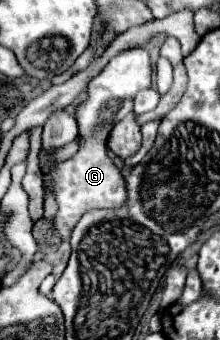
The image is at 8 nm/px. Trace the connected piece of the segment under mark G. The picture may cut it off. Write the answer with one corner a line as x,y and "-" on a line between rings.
136,48
122,52
110,60
110,64
88,84
90,96
78,104
76,108
76,124
78,124
78,152
50,168
48,176
52,178
52,186
44,188
44,196
50,190
54,200
58,202
58,210
52,218
52,226
44,232
46,244
60,244
70,240
78,218
90,210
108,208
116,210
126,206
126,182
122,170
108,156
108,136
114,124
118,124
126,114
134,108
134,96
138,90
146,90
152,84
152,66
146,48

